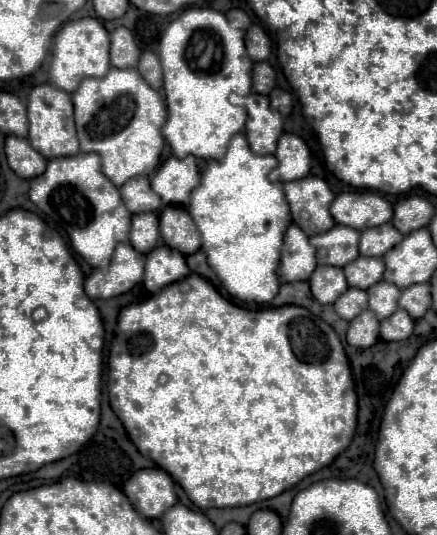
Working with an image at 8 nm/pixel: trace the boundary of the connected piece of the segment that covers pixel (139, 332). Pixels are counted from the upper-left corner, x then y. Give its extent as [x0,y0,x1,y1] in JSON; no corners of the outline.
[108,274,358,510]

